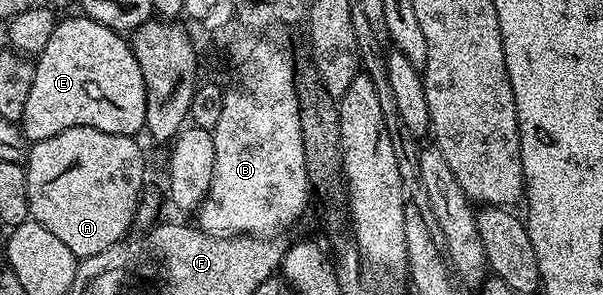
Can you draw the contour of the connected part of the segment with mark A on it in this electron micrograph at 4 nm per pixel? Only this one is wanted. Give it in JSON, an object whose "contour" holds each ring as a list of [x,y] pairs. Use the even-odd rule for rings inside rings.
{"contour":[[[74,126],[70,130],[62,130],[62,134],[54,134],[54,138],[42,138],[35,141],[27,149],[26,163],[24,164],[26,198],[30,202],[29,217],[38,221],[42,226],[46,226],[46,230],[50,230],[50,234],[56,235],[78,258],[102,254],[102,250],[121,243],[125,239],[123,236],[131,230],[132,224],[137,223],[136,209],[140,207],[142,193],[146,188],[144,185],[144,152],[135,144],[136,142],[133,137],[122,134],[106,134],[102,130],[94,130],[90,126]]]}

